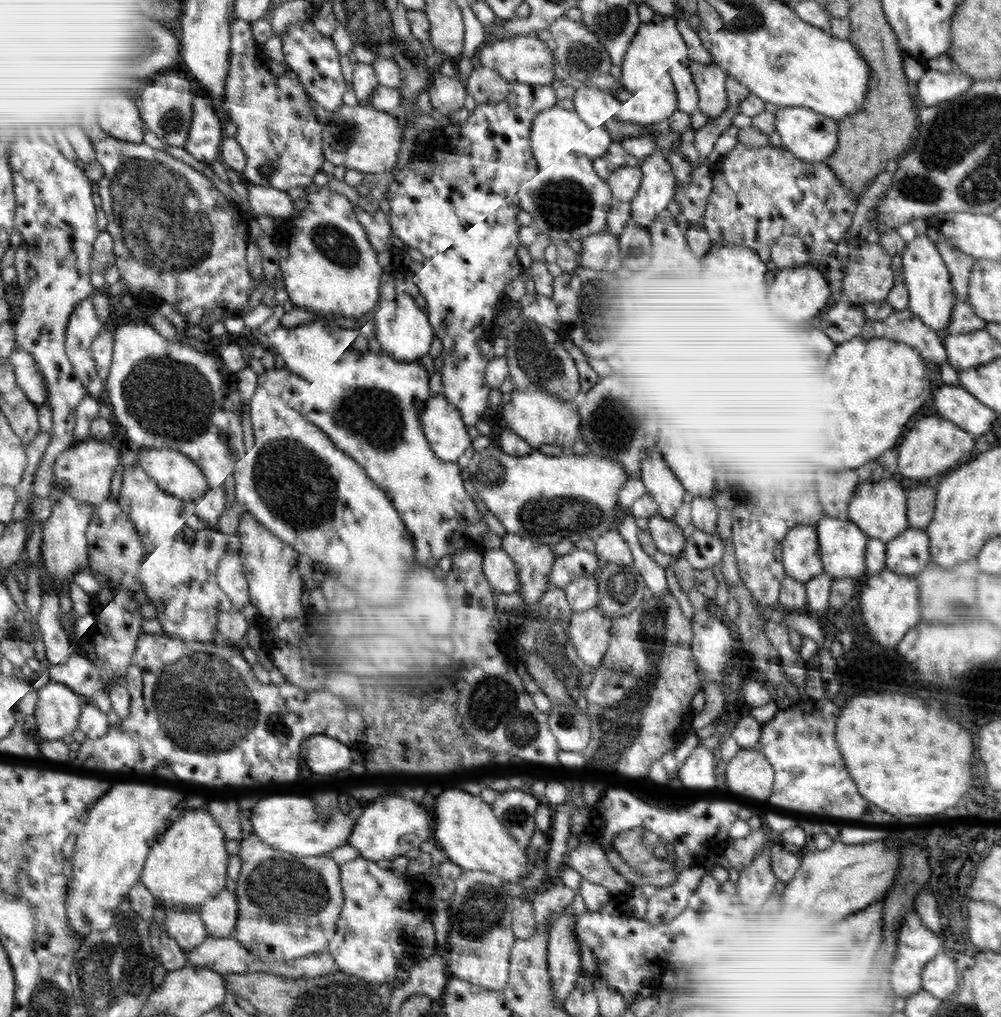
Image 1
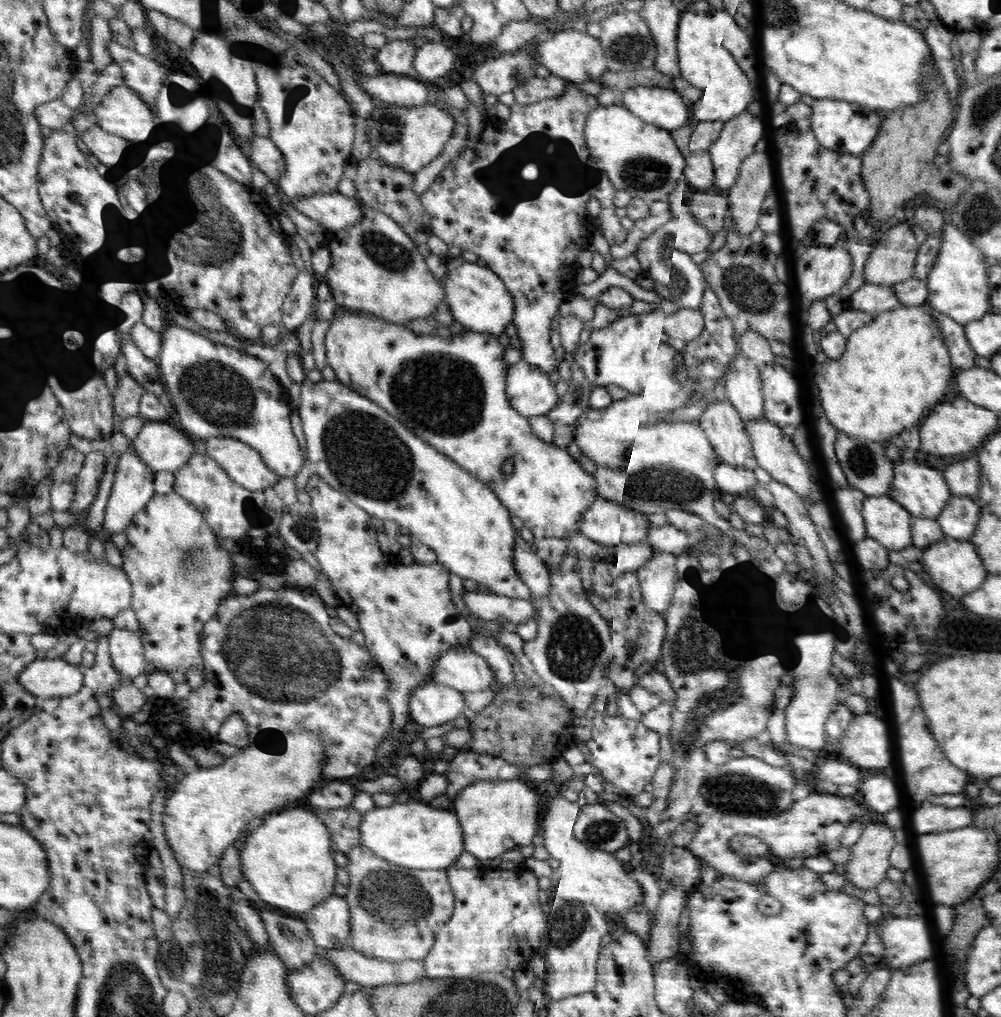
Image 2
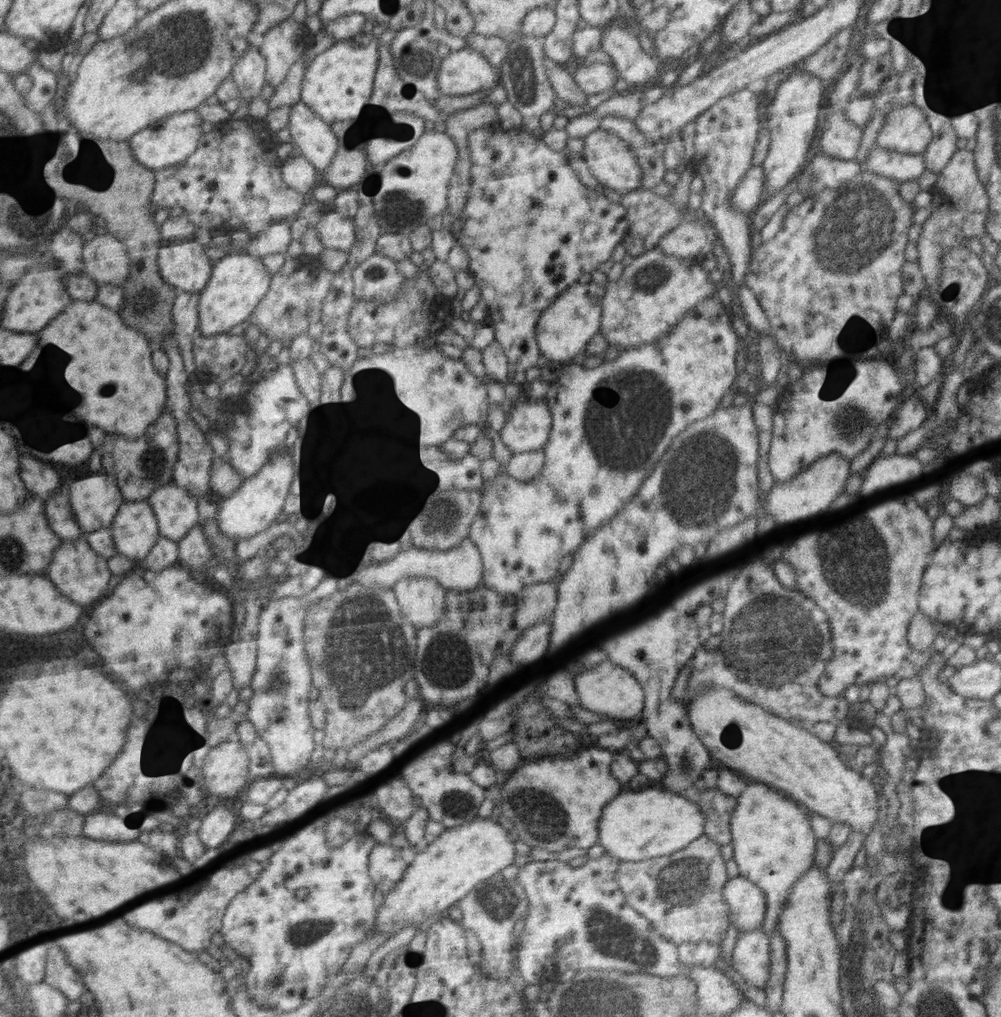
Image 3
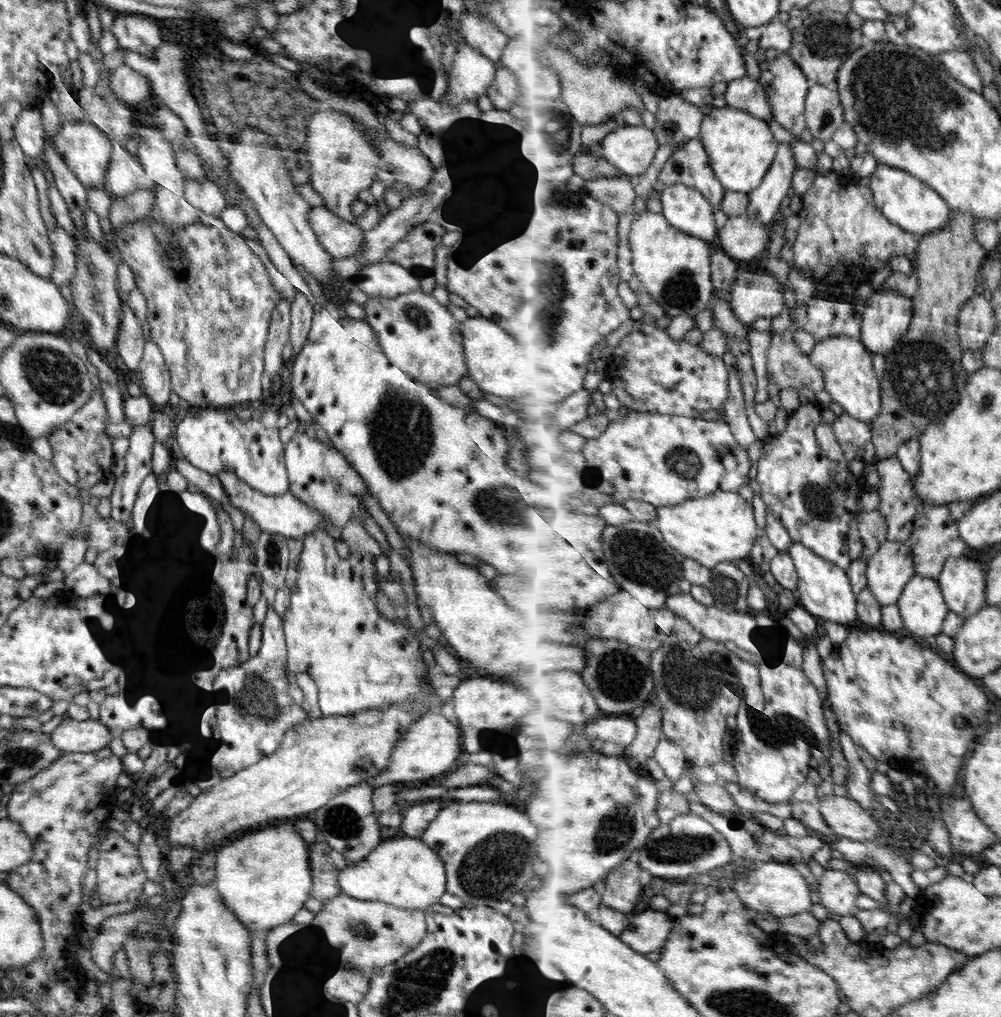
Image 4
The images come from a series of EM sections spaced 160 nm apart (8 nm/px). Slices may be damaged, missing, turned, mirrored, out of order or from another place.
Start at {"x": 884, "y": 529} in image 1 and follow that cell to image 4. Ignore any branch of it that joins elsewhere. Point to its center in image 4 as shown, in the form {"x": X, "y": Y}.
{"x": 961, "y": 584}

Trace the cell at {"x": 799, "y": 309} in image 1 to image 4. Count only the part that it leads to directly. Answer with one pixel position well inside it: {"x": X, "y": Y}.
{"x": 884, "y": 320}

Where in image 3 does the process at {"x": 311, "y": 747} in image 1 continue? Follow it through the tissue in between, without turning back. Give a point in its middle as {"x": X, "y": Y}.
{"x": 610, "y": 690}

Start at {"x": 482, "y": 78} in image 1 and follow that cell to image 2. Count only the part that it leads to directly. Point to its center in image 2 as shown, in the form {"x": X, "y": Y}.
{"x": 536, "y": 89}

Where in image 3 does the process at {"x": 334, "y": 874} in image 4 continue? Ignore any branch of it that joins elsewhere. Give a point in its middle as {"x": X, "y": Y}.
{"x": 717, "y": 807}

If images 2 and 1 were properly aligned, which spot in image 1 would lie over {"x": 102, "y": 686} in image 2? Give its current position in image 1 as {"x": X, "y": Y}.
{"x": 39, "y": 733}

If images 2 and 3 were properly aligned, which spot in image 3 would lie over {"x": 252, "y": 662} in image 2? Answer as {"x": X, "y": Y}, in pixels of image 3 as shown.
{"x": 800, "y": 659}

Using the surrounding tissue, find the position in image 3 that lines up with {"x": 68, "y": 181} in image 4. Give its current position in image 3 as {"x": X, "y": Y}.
{"x": 934, "y": 161}

